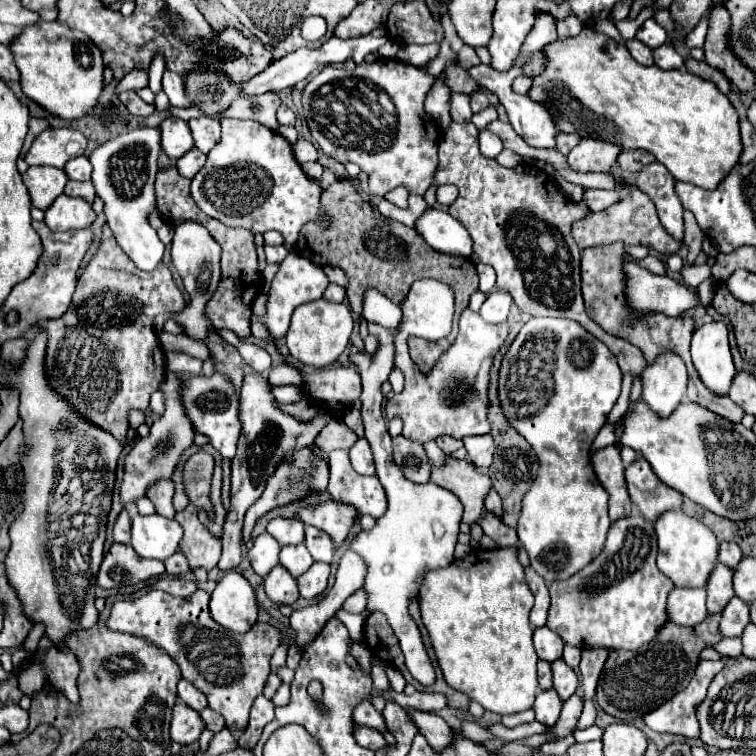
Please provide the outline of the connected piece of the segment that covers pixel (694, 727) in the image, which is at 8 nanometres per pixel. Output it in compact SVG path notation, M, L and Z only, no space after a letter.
M699 661L689 687L685 687L681 693L673 695L673 699L659 705L659 709L653 709L653 713L645 715L643 723L657 733L675 733L689 739L697 739L699 723L695 717L695 709L705 699L711 679L723 667L725 665L721 661Z

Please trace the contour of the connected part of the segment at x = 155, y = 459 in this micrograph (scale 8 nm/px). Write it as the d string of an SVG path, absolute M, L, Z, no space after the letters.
M167 373L163 383L159 385L159 389L165 393L165 413L163 417L159 417L153 425L151 425L151 435L147 439L139 439L137 445L131 449L131 453L125 457L125 475L123 475L123 483L121 483L121 501L123 505L129 505L133 501L137 501L139 497L145 495L145 489L159 477L163 479L171 479L171 473L183 453L183 449L187 449L193 443L193 427L189 423L189 419L185 417L185 411L181 407L181 399L179 399L179 379L175 373Z

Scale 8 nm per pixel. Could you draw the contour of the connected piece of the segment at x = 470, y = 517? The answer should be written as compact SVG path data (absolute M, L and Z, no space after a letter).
M451 455L445 457L445 463L433 465L431 481L449 489L459 497L465 507L463 521L475 523L483 509L483 499L491 489L491 479L487 473L475 471L475 467L465 459L455 459Z

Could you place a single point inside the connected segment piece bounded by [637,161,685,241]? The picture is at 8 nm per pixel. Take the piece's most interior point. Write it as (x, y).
(655, 181)

